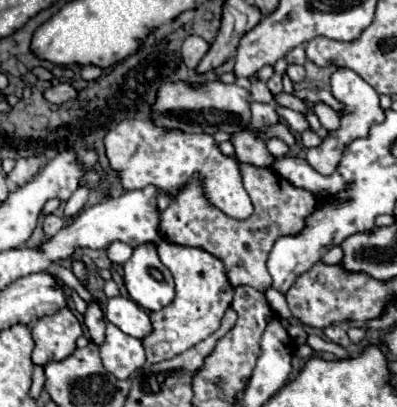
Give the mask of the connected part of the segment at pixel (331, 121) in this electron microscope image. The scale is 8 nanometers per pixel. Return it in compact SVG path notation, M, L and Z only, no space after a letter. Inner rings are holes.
M316 103L314 105L314 113L320 117L320 123L322 123L322 127L326 129L326 131L332 131L332 129L338 129L338 125L340 125L340 117L338 117L338 113L332 109L332 107L328 107L326 103Z

